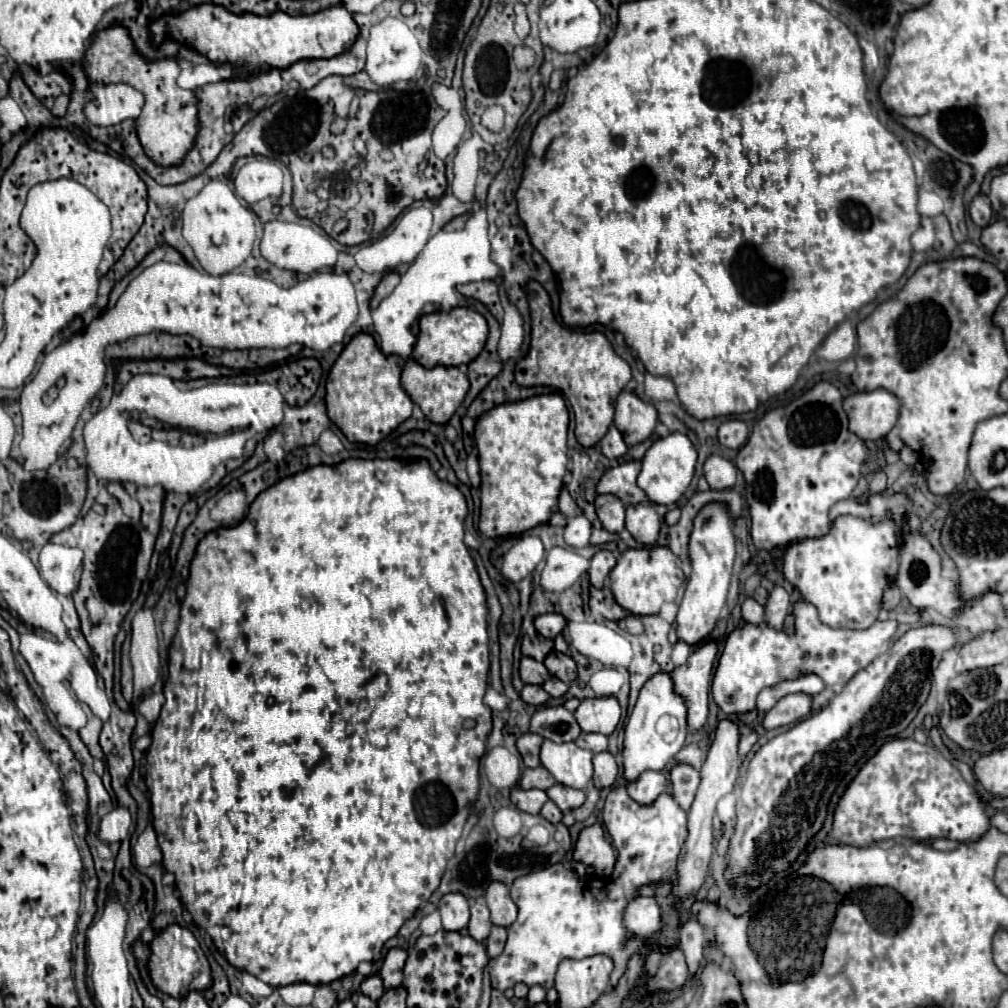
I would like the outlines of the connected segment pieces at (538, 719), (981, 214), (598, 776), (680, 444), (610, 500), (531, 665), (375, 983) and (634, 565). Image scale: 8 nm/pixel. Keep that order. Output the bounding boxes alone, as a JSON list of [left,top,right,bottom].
[[529,705,581,743],[969,193,993,227],[593,751,617,789],[637,433,697,505],[595,495,625,533],[519,657,551,685],[361,975,385,1001],[609,547,683,615]]

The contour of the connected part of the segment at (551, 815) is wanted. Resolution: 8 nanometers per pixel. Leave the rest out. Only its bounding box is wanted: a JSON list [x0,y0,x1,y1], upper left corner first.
[541,801,561,823]

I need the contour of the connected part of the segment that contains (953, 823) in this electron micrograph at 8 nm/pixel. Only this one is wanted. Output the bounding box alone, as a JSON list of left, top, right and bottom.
[831,739,991,847]

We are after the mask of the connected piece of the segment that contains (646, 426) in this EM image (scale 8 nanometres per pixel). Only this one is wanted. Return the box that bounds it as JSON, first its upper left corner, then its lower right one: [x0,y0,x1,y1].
[613,391,657,445]

